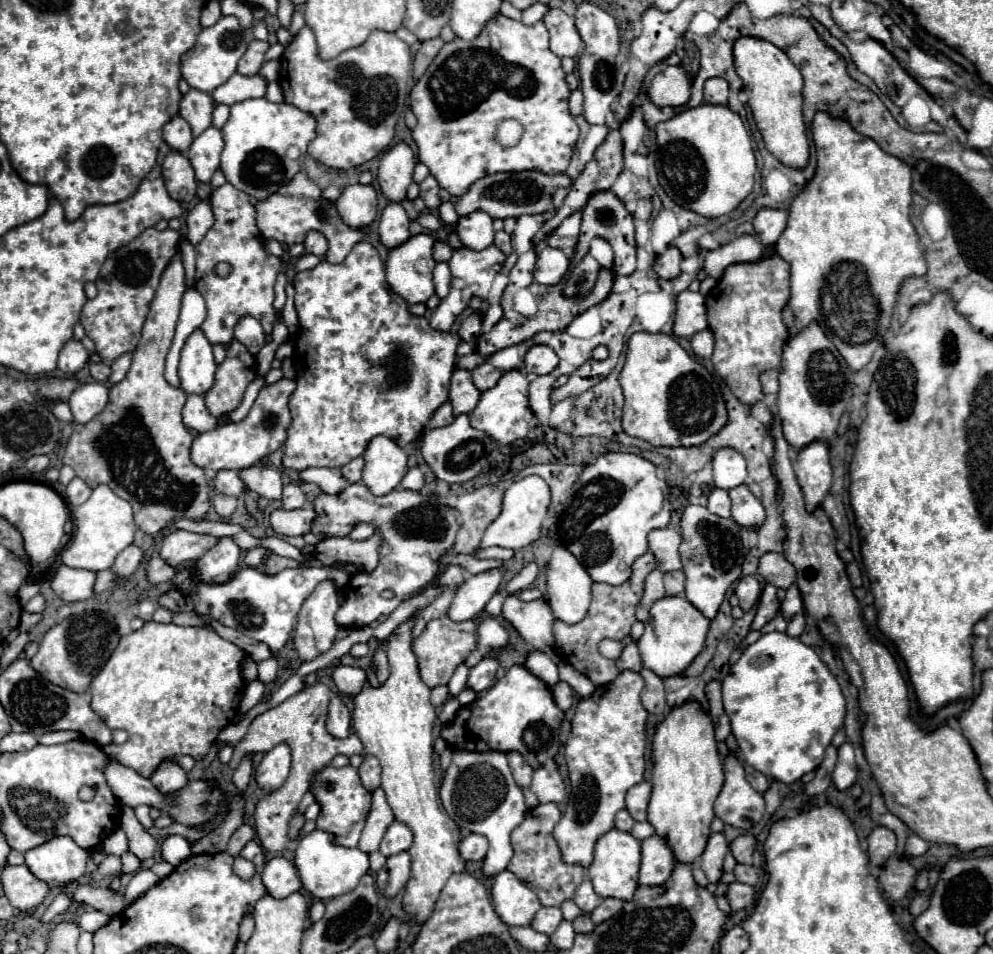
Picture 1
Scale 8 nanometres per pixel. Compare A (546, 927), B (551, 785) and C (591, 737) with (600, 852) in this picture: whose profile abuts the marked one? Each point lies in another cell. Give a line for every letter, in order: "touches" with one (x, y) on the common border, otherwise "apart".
A: apart
B: apart
C: touches (594, 845)

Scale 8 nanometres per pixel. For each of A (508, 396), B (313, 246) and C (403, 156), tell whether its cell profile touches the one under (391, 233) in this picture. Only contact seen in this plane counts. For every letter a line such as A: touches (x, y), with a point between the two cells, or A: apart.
A: apart
B: apart
C: touches (393, 201)

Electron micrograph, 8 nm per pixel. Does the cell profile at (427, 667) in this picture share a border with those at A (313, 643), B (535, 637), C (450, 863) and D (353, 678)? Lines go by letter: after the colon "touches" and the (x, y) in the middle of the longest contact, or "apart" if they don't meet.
A: apart
B: apart
C: touches (418, 666)
D: apart

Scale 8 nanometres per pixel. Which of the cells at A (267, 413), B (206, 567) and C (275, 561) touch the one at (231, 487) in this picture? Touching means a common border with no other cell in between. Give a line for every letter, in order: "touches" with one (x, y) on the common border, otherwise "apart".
A: touches (226, 469)
B: apart
C: apart

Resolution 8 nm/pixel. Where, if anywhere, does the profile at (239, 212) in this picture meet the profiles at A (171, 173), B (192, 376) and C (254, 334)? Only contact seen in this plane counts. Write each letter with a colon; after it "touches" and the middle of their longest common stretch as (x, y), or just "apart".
A: apart
B: touches (205, 336)
C: touches (252, 317)

